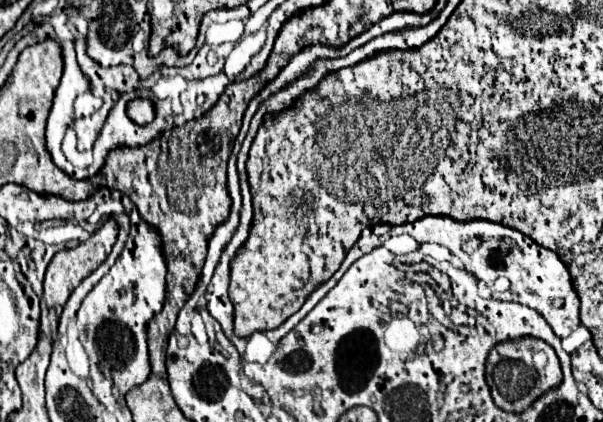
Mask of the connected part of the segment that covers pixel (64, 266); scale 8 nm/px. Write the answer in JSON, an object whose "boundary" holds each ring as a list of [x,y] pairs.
{"boundary":[[[110,218],[90,240],[72,250],[58,252],[46,270],[44,288],[76,288],[104,258],[108,258],[118,236],[118,224]]]}

